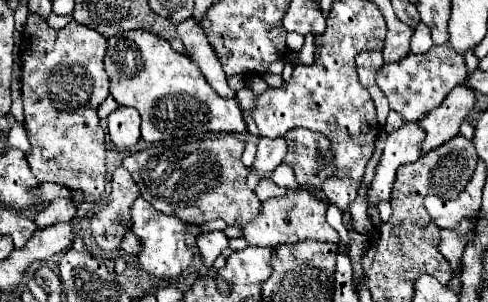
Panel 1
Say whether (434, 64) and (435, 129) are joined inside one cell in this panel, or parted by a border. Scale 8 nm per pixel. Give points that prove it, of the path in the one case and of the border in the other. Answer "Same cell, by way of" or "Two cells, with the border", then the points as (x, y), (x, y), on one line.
Two cells, with the border (420, 121), (431, 111), (434, 111), (434, 108), (438, 108), (440, 104), (443, 104), (446, 96), (455, 87), (463, 85)

